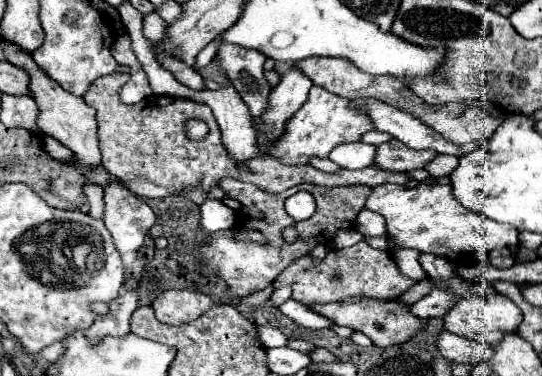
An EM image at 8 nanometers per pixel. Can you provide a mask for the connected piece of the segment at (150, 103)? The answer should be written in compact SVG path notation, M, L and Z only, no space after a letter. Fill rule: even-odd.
M111 73L93 81L89 91L83 95L83 101L97 109L99 123L99 143L103 155L103 167L119 177L127 189L131 189L139 197L147 199L163 199L167 195L177 195L189 199L197 205L207 201L207 193L219 185L221 179L237 179L245 183L255 183L269 193L281 193L289 187L311 183L311 185L383 185L383 183L399 183L407 185L411 181L411 173L387 173L385 169L365 167L359 171L339 169L337 173L323 173L311 165L283 165L273 157L257 157L247 163L237 163L229 157L227 149L221 143L221 133L217 129L217 121L207 105L199 105L191 99L179 97L161 97L151 95L145 101L135 105L123 105L119 101L119 89L127 83L127 75ZM199 117L207 121L209 135L203 141L191 141L185 135L185 119Z

